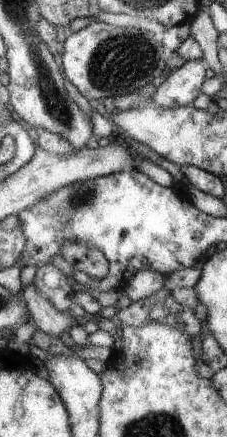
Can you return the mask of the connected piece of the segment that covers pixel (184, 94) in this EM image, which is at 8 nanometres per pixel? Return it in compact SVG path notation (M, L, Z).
M204 57L188 60L179 70L171 72L151 96L155 106L175 108L192 106L196 98L202 93L202 85L208 69Z

